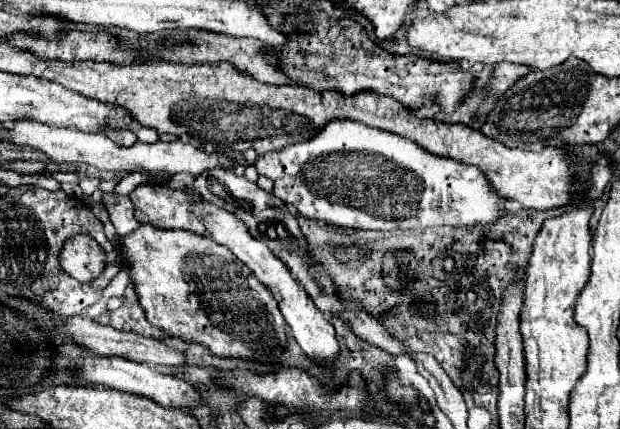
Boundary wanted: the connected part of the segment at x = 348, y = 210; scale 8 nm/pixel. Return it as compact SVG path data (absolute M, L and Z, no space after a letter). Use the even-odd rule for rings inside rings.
M329 122L313 142L259 156L255 166L259 174L273 180L273 194L291 204L297 214L343 228L393 232L441 224L473 226L491 224L503 212L499 208L499 196L489 190L485 176L477 168L461 166L461 162L453 162L451 158L435 158L435 154L419 150L409 138L385 134L385 130L373 130L371 126L357 126L357 122Z

